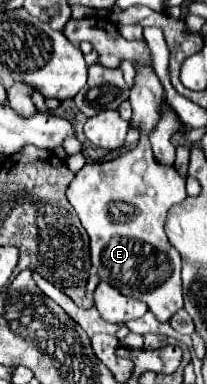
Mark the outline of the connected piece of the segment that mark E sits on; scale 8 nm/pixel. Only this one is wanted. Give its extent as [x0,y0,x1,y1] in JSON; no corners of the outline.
[67,152,187,322]

